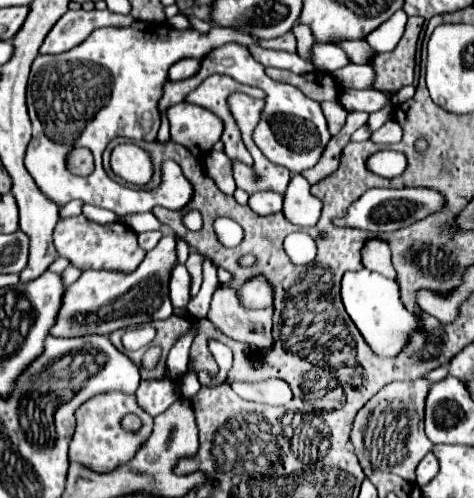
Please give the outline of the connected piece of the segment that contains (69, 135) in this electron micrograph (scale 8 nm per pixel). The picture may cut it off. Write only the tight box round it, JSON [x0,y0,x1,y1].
[24,20,314,226]

